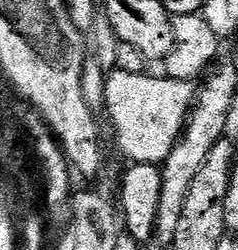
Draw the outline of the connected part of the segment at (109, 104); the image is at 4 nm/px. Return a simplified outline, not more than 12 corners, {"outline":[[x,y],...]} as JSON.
{"outline":[[110,72],[104,112],[126,162],[160,166],[192,81]]}

